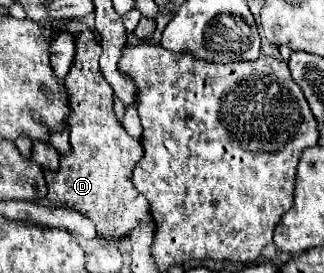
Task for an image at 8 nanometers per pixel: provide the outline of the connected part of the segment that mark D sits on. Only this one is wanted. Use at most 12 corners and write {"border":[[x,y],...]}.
{"border":[[71,20],[71,154],[47,198],[121,238],[153,222],[143,146],[113,114],[101,46]]}

